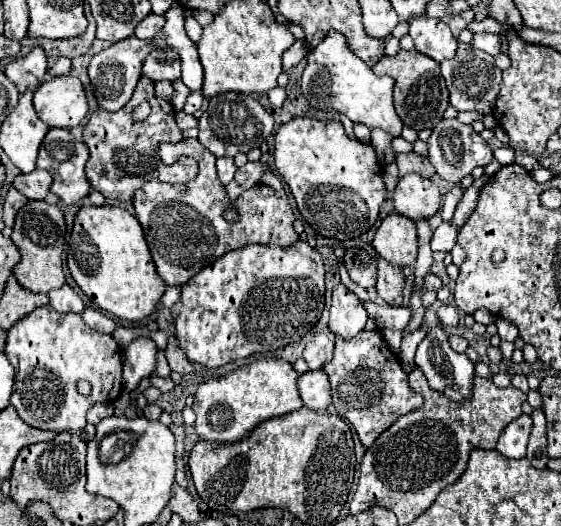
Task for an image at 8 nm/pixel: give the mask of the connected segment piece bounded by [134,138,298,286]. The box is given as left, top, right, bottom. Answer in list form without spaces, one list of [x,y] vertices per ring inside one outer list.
[[[184,138],[178,144],[158,144],[156,152],[166,164],[172,164],[182,156],[190,156],[198,162],[198,176],[192,182],[166,184],[160,180],[150,180],[134,194],[136,218],[142,224],[156,272],[168,286],[182,286],[198,270],[236,248],[244,248],[248,244],[290,246],[298,242],[298,234],[292,228],[296,216],[284,190],[272,190],[266,184],[256,184],[244,190],[236,198],[240,220],[238,224],[228,224],[222,214],[230,204],[230,198],[226,186],[216,174],[216,158],[210,156],[210,152],[206,152],[196,138]]]

